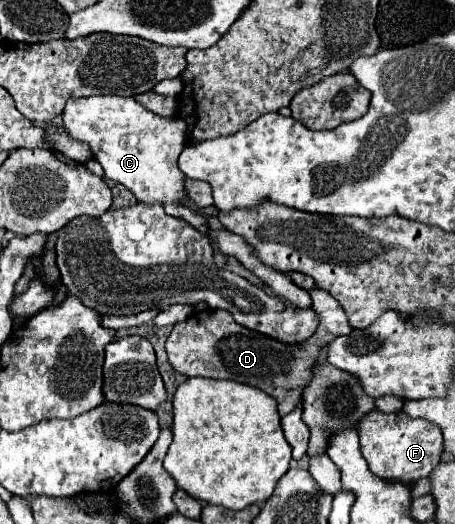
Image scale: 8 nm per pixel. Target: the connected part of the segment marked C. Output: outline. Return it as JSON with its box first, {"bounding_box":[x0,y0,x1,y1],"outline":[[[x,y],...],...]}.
{"bounding_box":[62,96,190,206],"outline":[[[92,96],[92,98],[72,98],[62,112],[64,128],[70,138],[86,142],[94,154],[94,160],[104,168],[104,178],[126,186],[140,204],[178,204],[186,206],[190,196],[186,192],[186,176],[178,168],[178,156],[186,146],[186,124],[180,118],[162,118],[146,108],[142,108],[134,98],[122,96]]]}

